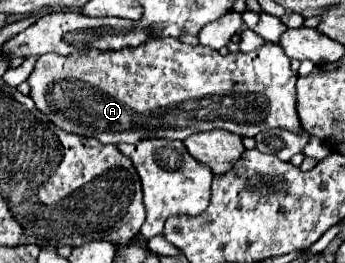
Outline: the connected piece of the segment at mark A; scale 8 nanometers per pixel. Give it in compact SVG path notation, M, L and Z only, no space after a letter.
M163 37L163 39L157 39L153 43L153 49L147 49L147 43L145 43L145 45L139 45L139 47L133 47L133 49L127 47L127 49L119 49L119 51L111 51L111 53L81 51L81 53L71 53L69 57L61 57L57 53L47 53L47 55L41 55L37 59L35 69L33 69L33 73L29 75L27 81L31 85L29 97L35 101L35 107L41 113L45 113L59 129L73 131L73 133L79 133L79 135L85 135L85 137L95 137L101 143L113 143L113 145L139 143L143 139L155 139L155 137L185 141L185 137L191 137L191 135L201 133L201 131L211 131L211 129L227 129L227 131L243 135L243 137L255 137L257 133L263 133L263 131L273 129L273 127L289 129L293 133L301 131L301 123L299 123L297 109L295 109L295 81L297 81L297 75L291 71L291 61L285 57L283 47L275 45L275 43L265 43L261 49L257 49L253 53L219 55L217 51L213 51L213 49L209 49L205 45L187 45L187 43L181 43L175 37Z

